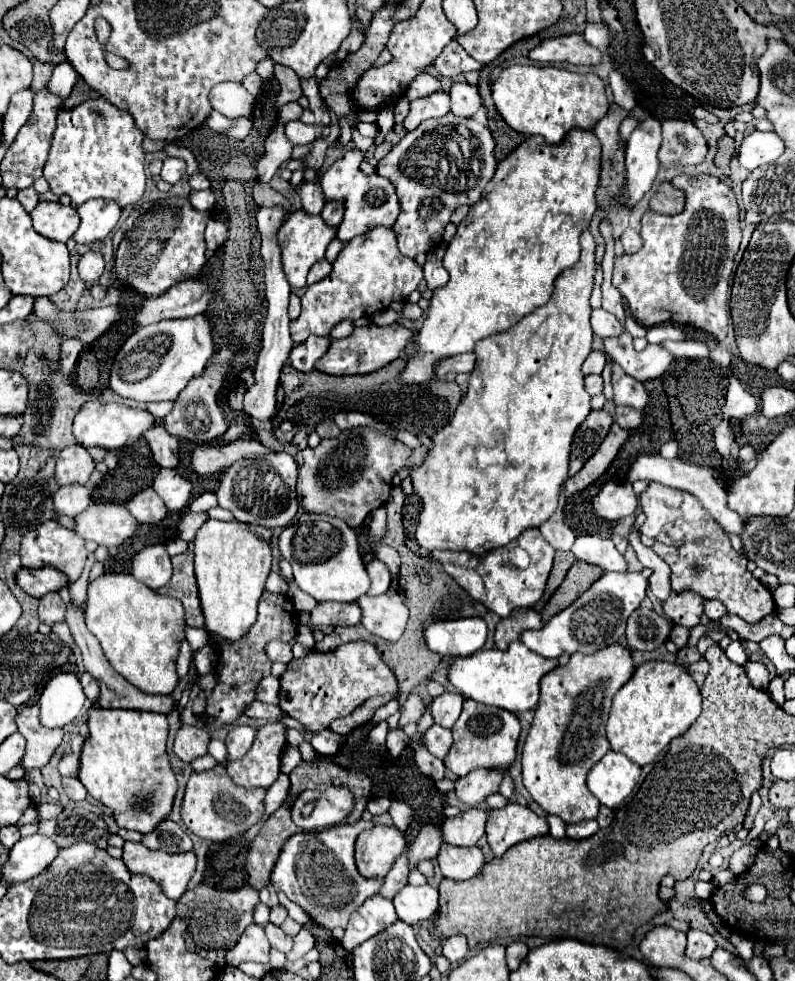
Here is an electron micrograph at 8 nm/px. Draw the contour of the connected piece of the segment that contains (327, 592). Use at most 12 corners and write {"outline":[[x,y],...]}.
{"outline":[[302,513],[278,537],[296,585],[318,603],[370,589],[342,519]]}

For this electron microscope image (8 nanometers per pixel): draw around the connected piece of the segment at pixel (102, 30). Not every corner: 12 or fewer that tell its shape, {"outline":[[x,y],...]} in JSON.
{"outline":[[99,17],[95,31],[104,49],[110,37],[111,27]]}

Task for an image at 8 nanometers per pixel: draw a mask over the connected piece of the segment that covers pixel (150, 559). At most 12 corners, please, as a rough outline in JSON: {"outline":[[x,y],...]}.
{"outline":[[166,545],[134,555],[132,575],[158,591],[172,577]]}

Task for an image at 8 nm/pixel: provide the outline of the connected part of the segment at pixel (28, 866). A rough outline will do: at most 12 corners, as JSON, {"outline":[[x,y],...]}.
{"outline":[[46,835],[22,837],[10,849],[2,877],[32,879],[56,859]]}

